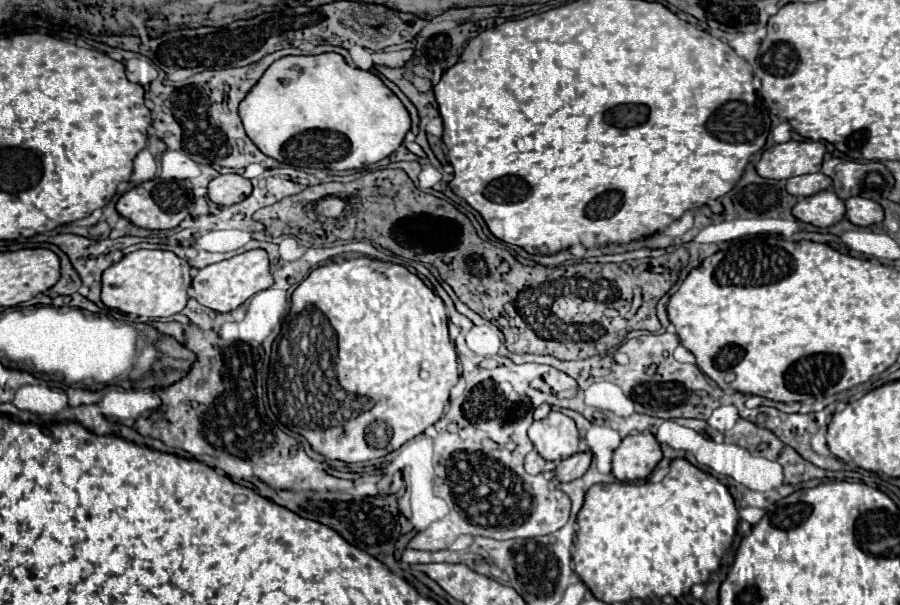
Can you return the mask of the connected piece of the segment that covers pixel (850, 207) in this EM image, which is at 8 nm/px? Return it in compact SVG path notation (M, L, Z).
M852 197L846 201L846 217L850 219L850 223L854 223L858 227L868 227L874 223L880 223L884 219L884 211L872 199Z

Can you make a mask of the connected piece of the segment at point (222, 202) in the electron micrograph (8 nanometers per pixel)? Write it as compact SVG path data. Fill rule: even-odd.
M236 173L218 175L208 185L208 199L220 207L230 207L234 203L240 203L250 193L252 193L252 183Z

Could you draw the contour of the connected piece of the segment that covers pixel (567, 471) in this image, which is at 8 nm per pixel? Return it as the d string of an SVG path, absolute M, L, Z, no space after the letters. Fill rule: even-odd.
M590 451L576 453L576 455L572 455L572 457L568 457L568 459L558 463L558 467L554 471L556 479L560 479L562 483L564 481L574 481L574 479L582 477L588 471L590 463L592 463L592 453Z

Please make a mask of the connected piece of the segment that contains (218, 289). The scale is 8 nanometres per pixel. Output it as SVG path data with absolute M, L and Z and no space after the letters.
M254 249L254 251L246 251L240 255L234 255L226 261L208 265L204 269L200 269L196 273L196 277L192 279L192 289L190 295L204 307L210 307L212 311L218 313L230 313L236 307L240 307L248 297L252 297L254 293L268 289L272 285L272 275L268 269L268 255L264 249Z

